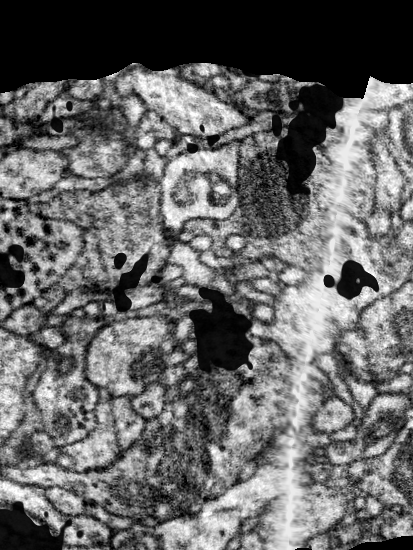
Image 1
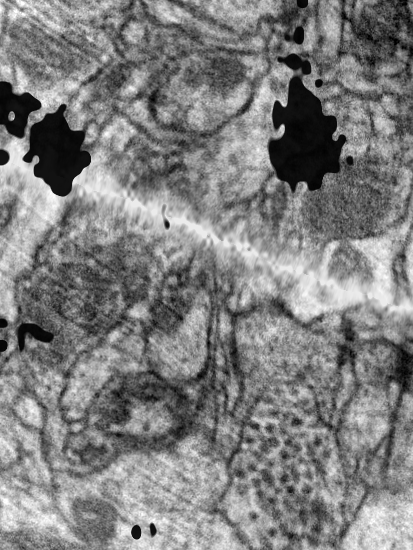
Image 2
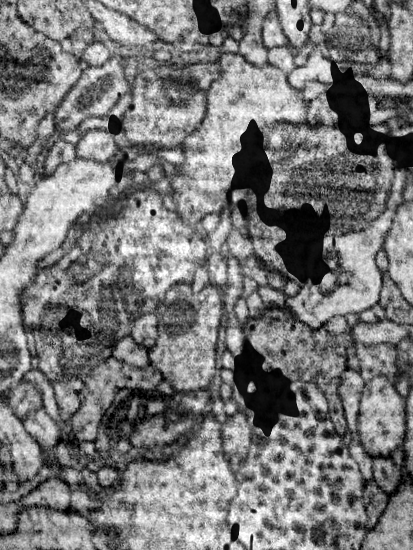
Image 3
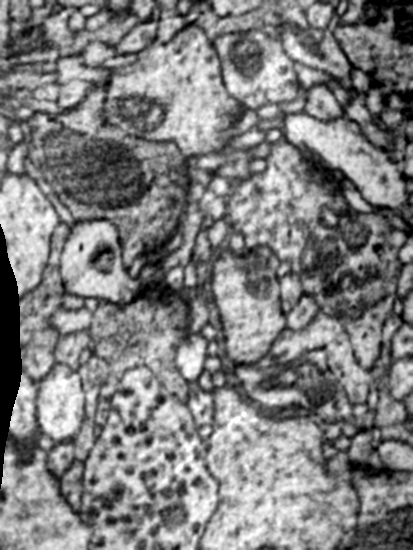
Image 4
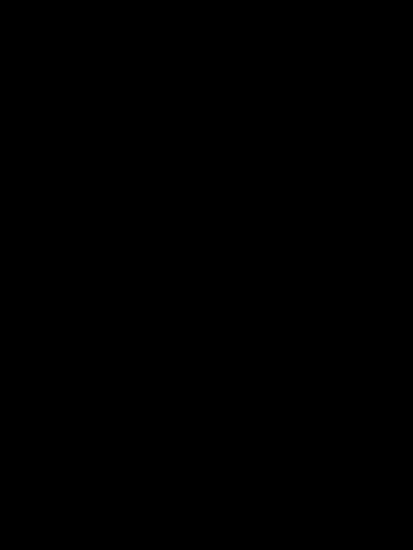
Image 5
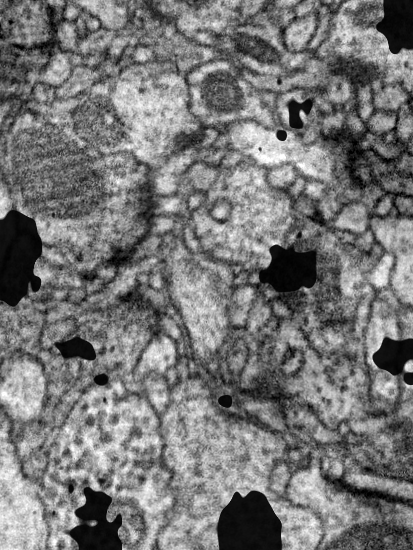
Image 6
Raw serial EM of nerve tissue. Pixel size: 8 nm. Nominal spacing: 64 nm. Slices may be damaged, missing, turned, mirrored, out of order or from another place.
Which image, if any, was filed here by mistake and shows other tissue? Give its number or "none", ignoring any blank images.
none

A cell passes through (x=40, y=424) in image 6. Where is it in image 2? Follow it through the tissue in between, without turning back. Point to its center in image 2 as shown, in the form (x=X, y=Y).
(x=370, y=470)

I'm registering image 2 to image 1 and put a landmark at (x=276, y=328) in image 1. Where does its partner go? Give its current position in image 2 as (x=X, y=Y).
(x=211, y=204)

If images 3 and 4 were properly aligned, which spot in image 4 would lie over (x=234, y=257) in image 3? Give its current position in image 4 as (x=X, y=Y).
(x=201, y=230)

